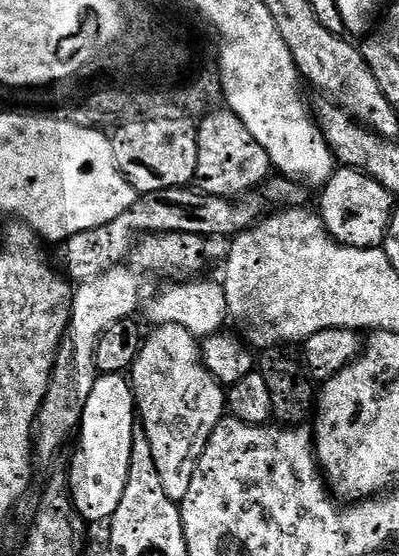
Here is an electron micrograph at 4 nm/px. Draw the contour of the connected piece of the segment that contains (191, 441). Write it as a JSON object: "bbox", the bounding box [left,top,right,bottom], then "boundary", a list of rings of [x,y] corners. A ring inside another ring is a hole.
{"bbox":[131,326,227,505],"boundary":[[[179,326],[158,328],[153,334],[142,342],[141,352],[131,368],[133,396],[137,399],[140,426],[147,433],[147,441],[151,441],[151,457],[155,457],[155,469],[159,469],[163,493],[167,493],[167,497],[179,505],[191,489],[191,477],[195,477],[197,462],[203,457],[213,430],[226,418],[227,391],[209,370],[198,336]]]}

